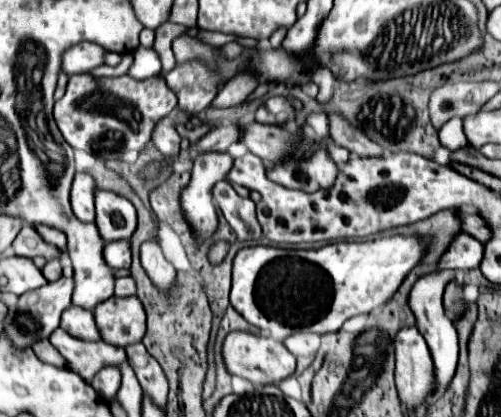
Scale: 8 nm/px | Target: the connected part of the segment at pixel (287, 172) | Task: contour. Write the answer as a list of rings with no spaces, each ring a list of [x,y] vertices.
[[[321,149],[311,159],[287,159],[285,163],[275,165],[267,177],[281,187],[315,193],[317,189],[331,189],[337,177],[337,167],[327,157],[327,151]]]

